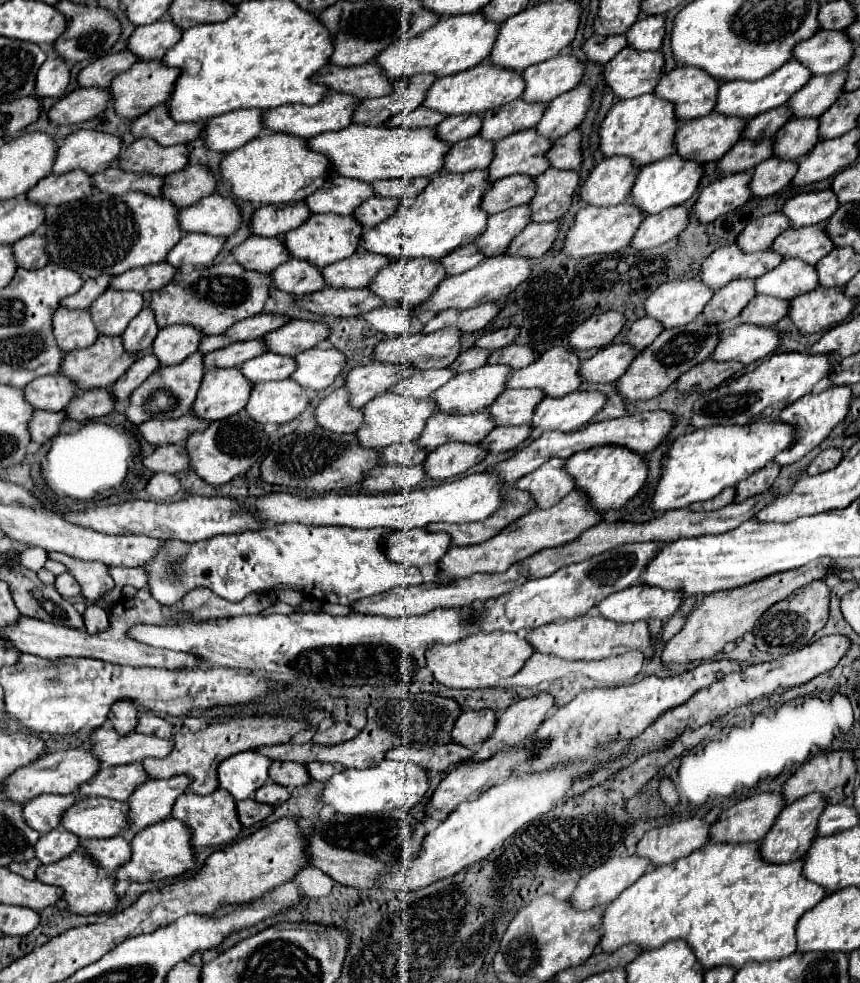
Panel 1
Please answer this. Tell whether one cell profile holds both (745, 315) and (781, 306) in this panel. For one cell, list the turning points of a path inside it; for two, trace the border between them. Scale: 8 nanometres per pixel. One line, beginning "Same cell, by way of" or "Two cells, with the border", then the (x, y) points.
Same cell, by way of (747, 313)

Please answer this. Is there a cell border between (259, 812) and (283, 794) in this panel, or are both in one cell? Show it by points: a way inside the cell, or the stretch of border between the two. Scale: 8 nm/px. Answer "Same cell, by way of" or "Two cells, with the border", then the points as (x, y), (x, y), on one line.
Two cells, with the border (253, 797), (253, 799), (257, 800), (259, 803), (271, 804), (271, 807), (275, 807)

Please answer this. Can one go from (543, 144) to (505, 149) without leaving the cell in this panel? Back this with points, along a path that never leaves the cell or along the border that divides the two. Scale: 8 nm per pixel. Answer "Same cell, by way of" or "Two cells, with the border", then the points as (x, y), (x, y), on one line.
Same cell, by way of (517, 152)

